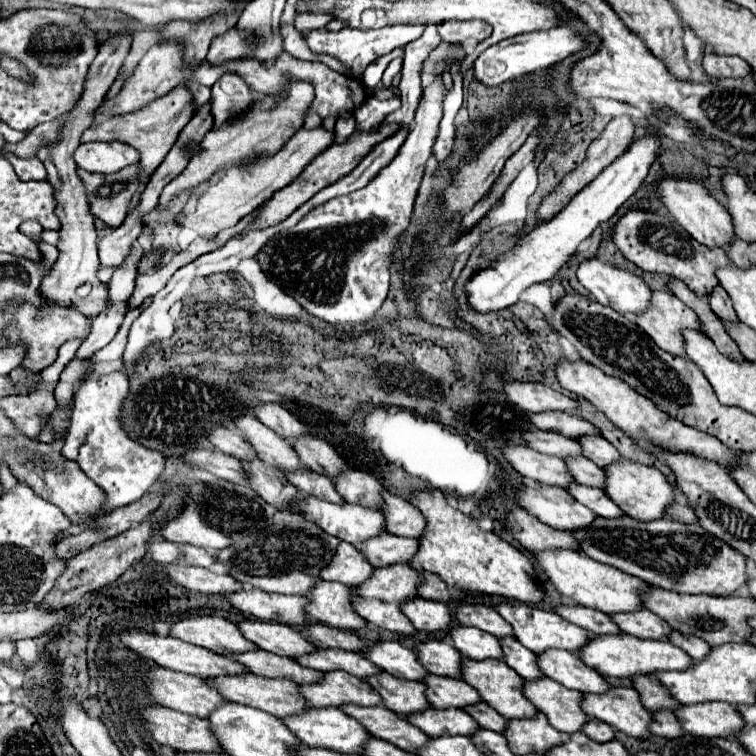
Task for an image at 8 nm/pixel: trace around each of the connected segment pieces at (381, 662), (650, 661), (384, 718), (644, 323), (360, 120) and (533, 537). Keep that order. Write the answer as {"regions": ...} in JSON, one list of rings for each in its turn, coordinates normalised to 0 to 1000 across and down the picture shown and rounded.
{"regions":[[[[501,849],[496,854],[485,854],[485,860],[480,860],[480,865],[491,876],[496,876],[504,886],[509,886],[525,897],[560,902],[562,894],[567,892],[562,886],[562,881],[554,876],[552,865],[544,857],[530,854],[528,849]]],[[[832,839],[819,841],[784,841],[782,849],[766,860],[766,870],[787,884],[798,894],[813,894],[813,897],[837,897],[837,894],[858,894],[872,886],[909,886],[919,881],[919,873],[909,868],[903,860],[890,854],[888,849],[872,849],[872,847],[848,847]]],[[[451,934],[451,937],[456,944],[470,950],[472,955],[480,955],[480,960],[496,976],[517,981],[530,992],[552,995],[560,989],[560,984],[565,984],[570,979],[552,960],[544,960],[544,955],[538,955],[538,950],[522,944],[520,939],[512,939],[509,934],[493,934],[493,937]]],[[[872,384],[864,386],[858,410],[845,415],[840,421],[840,426],[880,466],[898,471],[898,474],[909,474],[909,466],[903,463],[903,442],[901,439],[906,434],[930,439],[930,431],[927,431],[922,415],[917,415],[917,410],[911,410],[888,386],[872,386]]],[[[488,130],[475,146],[470,146],[470,175],[493,175],[509,159],[509,153],[528,146],[528,140],[528,130],[517,130],[509,135]]],[[[681,672],[671,685],[671,698],[681,709],[681,714],[689,717],[692,725],[702,730],[718,730],[718,728],[761,728],[766,730],[766,717],[755,704],[734,701],[713,685],[697,680],[692,672]]]]}

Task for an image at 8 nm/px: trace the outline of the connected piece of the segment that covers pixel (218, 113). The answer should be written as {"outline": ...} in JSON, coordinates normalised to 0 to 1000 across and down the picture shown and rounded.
{"outline":[[[295,98],[282,114],[279,114],[279,153],[284,156],[284,167],[279,172],[287,172],[295,161],[311,159],[327,151],[327,146],[335,140],[337,127],[335,119],[316,103],[316,98]]]}

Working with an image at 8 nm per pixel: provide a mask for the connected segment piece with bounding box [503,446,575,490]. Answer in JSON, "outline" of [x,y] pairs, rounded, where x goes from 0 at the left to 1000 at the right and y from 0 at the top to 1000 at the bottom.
{"outline":[[[676,590],[668,593],[665,601],[679,614],[679,619],[689,624],[694,632],[710,635],[724,643],[739,643],[747,648],[750,643],[755,643],[755,638],[761,638],[742,606],[708,598],[697,590]]]}

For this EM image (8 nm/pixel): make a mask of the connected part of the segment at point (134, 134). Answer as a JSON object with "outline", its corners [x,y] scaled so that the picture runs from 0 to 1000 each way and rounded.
{"outline":[[[234,114],[221,127],[202,132],[197,140],[192,140],[176,151],[152,153],[128,169],[112,172],[107,180],[107,188],[149,188],[149,185],[155,185],[155,188],[168,188],[171,193],[179,193],[179,198],[187,201],[187,225],[189,225],[189,238],[194,241],[194,235],[205,228],[205,222],[213,217],[213,212],[226,198],[237,175],[253,159],[253,151],[255,151],[255,127],[242,114]]]}

